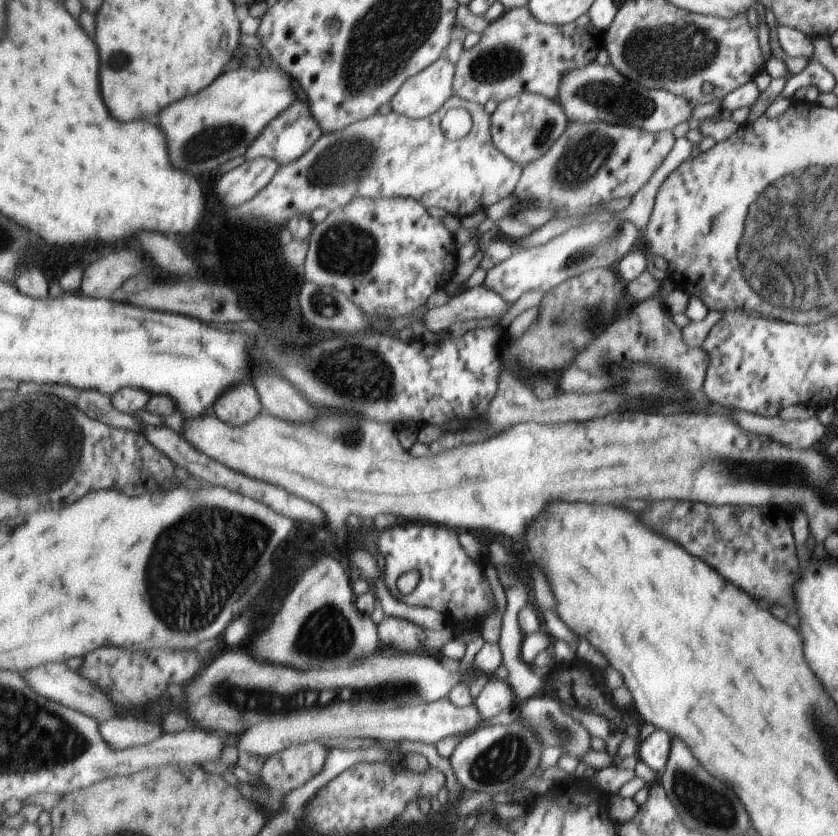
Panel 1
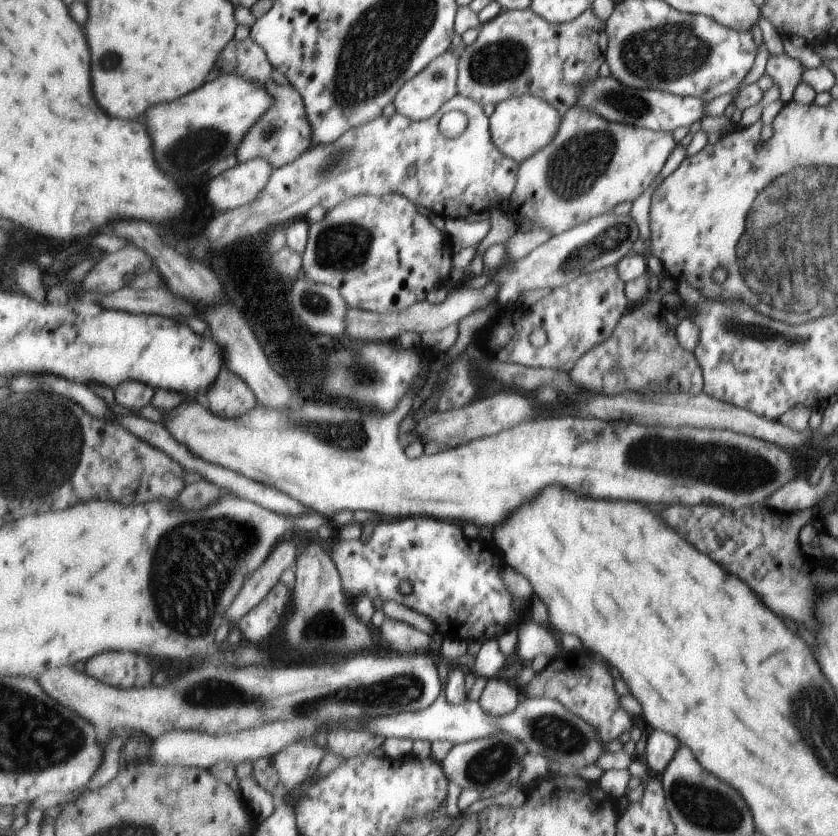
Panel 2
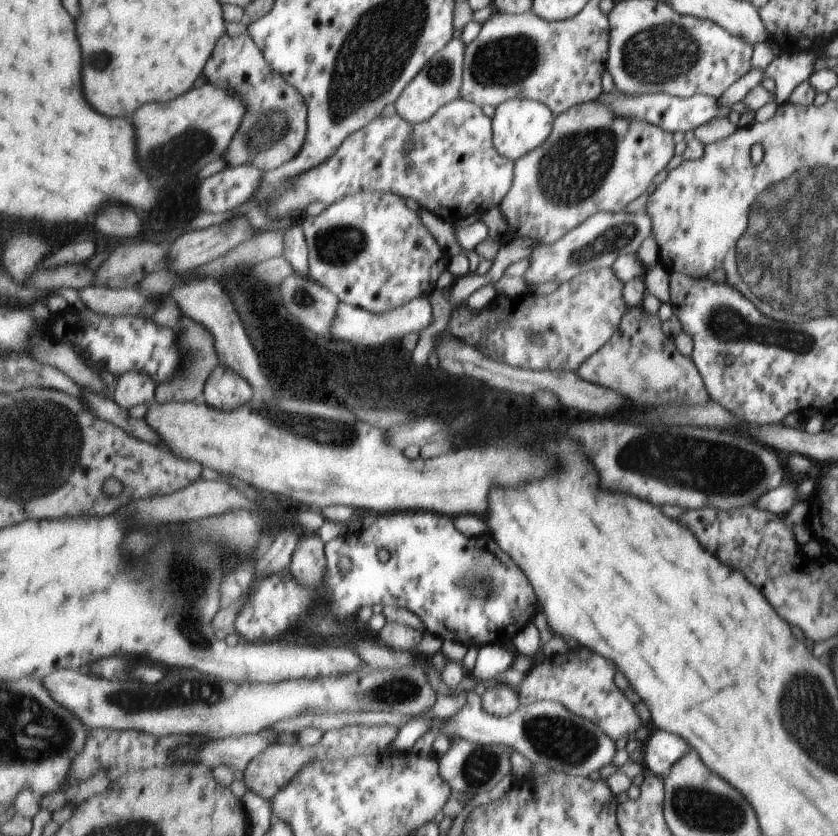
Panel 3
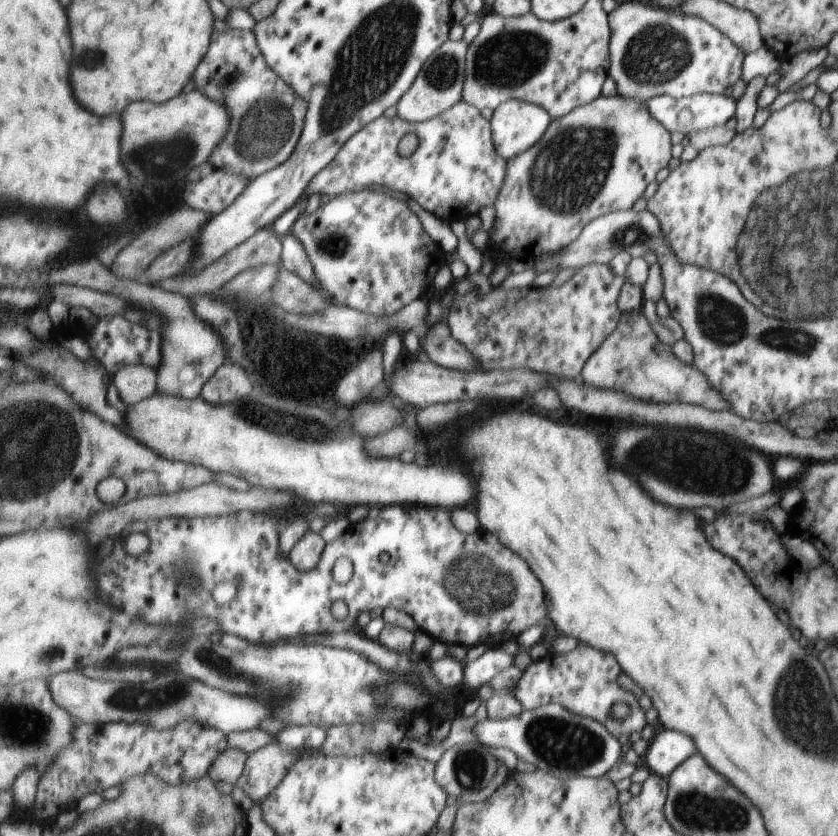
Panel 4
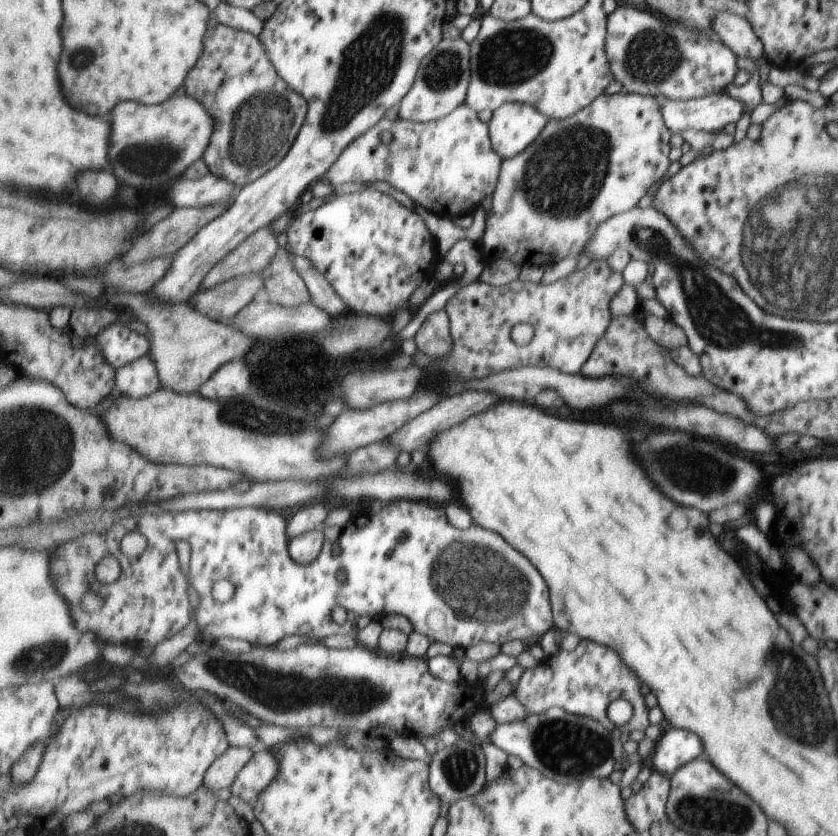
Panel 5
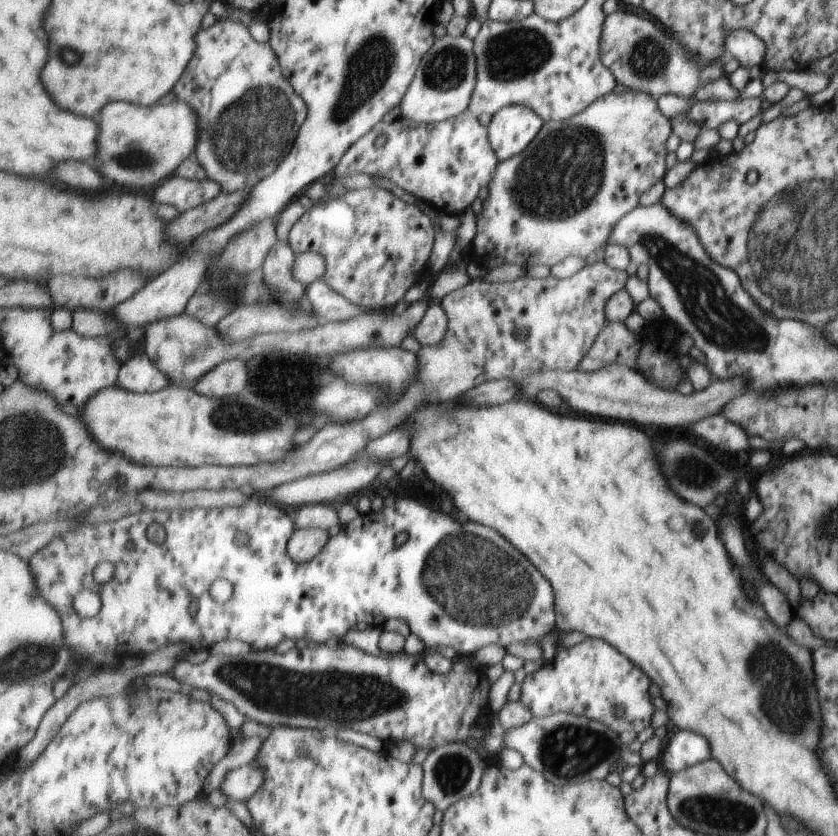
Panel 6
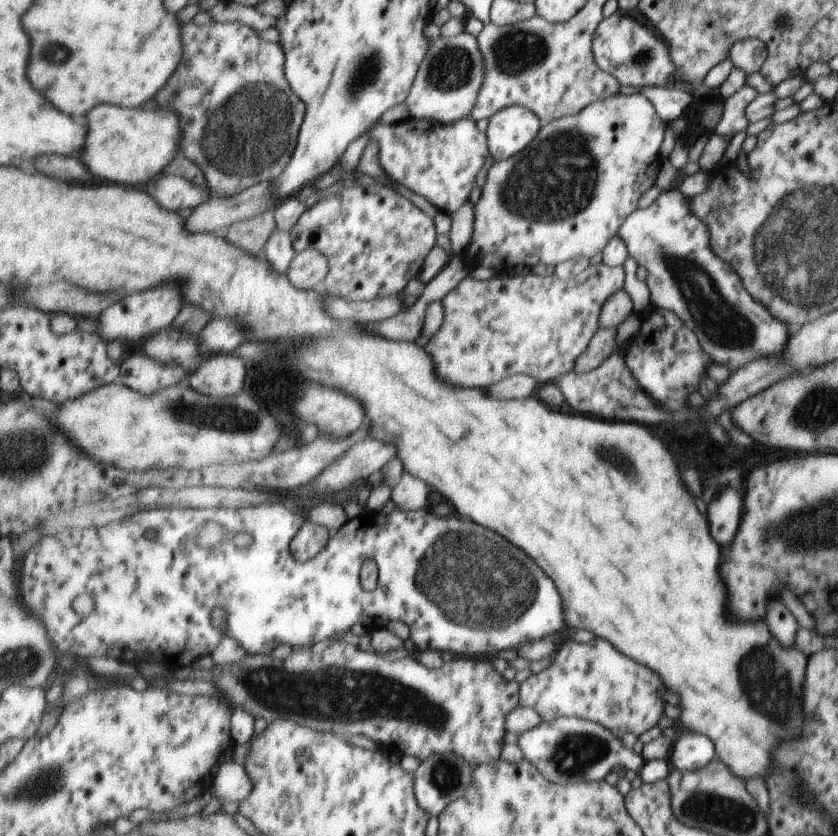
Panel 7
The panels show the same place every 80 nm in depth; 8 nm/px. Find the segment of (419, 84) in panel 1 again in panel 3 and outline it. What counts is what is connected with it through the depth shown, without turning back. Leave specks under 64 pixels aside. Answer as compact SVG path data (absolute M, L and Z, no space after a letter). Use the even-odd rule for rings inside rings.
M455 38L448 44L429 66L417 76L412 84L397 100L398 114L411 123L420 124L433 119L441 111L441 108L461 97L463 84L465 83L465 60L467 59L467 44L465 40Z

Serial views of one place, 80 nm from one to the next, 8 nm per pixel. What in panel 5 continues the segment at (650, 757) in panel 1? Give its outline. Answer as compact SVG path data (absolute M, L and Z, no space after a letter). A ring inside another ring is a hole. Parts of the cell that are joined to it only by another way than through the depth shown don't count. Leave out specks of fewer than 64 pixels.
M668 730L656 742L655 751L652 758L654 770L672 777L686 762L698 758L704 748L696 734L686 730Z

